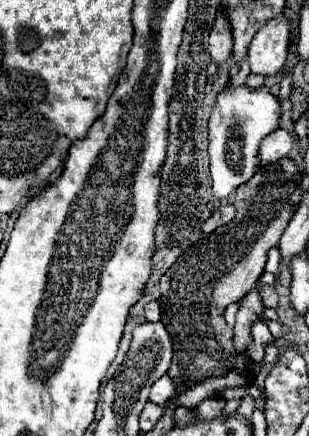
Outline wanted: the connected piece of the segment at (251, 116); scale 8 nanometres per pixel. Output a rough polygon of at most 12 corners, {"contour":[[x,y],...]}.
{"contour":[[227,84],[209,116],[215,198],[255,174],[279,128],[267,86]]}

